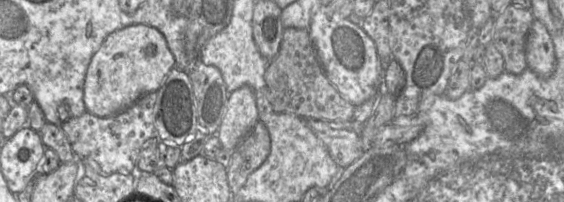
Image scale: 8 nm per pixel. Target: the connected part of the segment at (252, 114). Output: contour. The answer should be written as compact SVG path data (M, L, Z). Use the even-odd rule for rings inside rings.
M244 85L230 92L225 114L217 131L222 148L234 151L258 121L254 90Z

